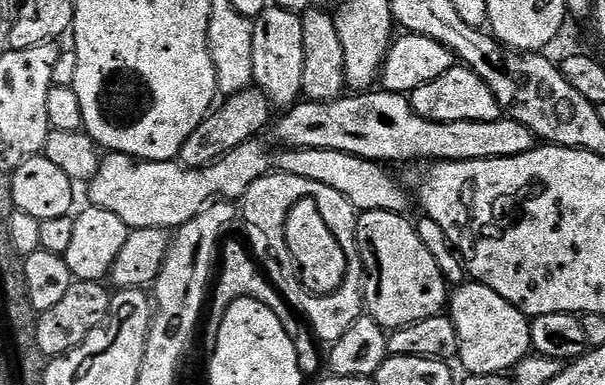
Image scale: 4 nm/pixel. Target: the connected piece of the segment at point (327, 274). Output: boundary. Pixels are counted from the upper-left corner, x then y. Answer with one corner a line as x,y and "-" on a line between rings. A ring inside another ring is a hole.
301,199
292,206
285,219
285,242
291,261
294,260
298,266
298,278
306,291
315,296
327,296
343,284
344,274
347,273
347,258
312,199

